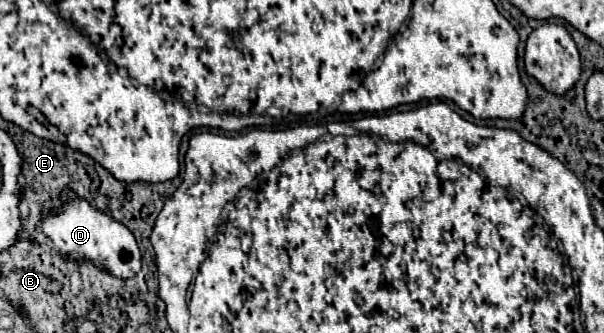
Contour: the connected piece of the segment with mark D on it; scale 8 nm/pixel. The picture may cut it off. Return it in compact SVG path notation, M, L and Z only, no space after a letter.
M62 193L62 209L58 209L58 213L50 213L42 223L42 229L62 255L72 259L90 259L116 277L134 277L142 267L142 253L134 235L108 213L92 209L84 199L76 199L74 193Z

